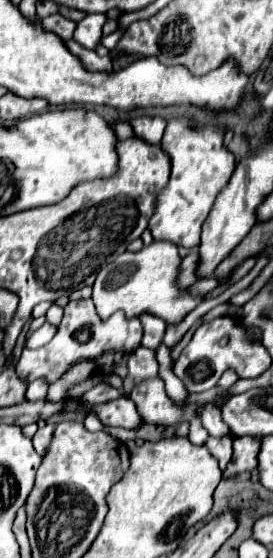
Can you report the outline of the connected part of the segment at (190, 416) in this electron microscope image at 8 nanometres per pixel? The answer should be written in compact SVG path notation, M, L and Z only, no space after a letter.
M188 407L188 409L184 411L184 419L190 421L188 439L190 439L190 442L194 443L194 445L204 445L209 434L202 426L202 423L198 421L198 417L194 415L194 409L196 409L196 407Z

